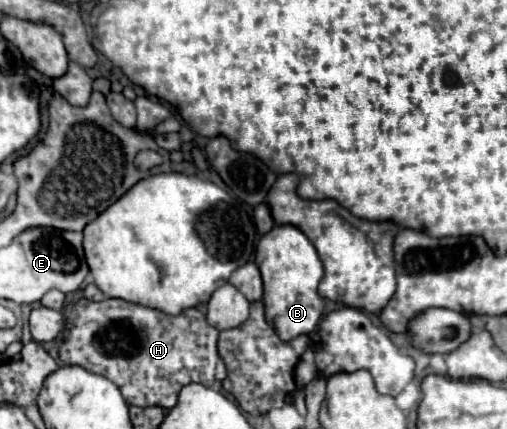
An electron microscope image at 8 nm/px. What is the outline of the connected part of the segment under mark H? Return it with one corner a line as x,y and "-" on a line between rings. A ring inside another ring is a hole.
83,298
73,306
65,326
69,328
59,346
61,362
81,366
93,374
101,374
107,380
115,382
123,398
131,406
159,406
169,410
177,404
177,394
183,386
191,382
213,386
217,380
223,380
227,376
225,364
221,364
221,356
217,350
219,330
209,326
205,314
201,314
197,308
183,310
179,316
169,316
159,310
125,302
121,298
105,298
101,302
89,302

